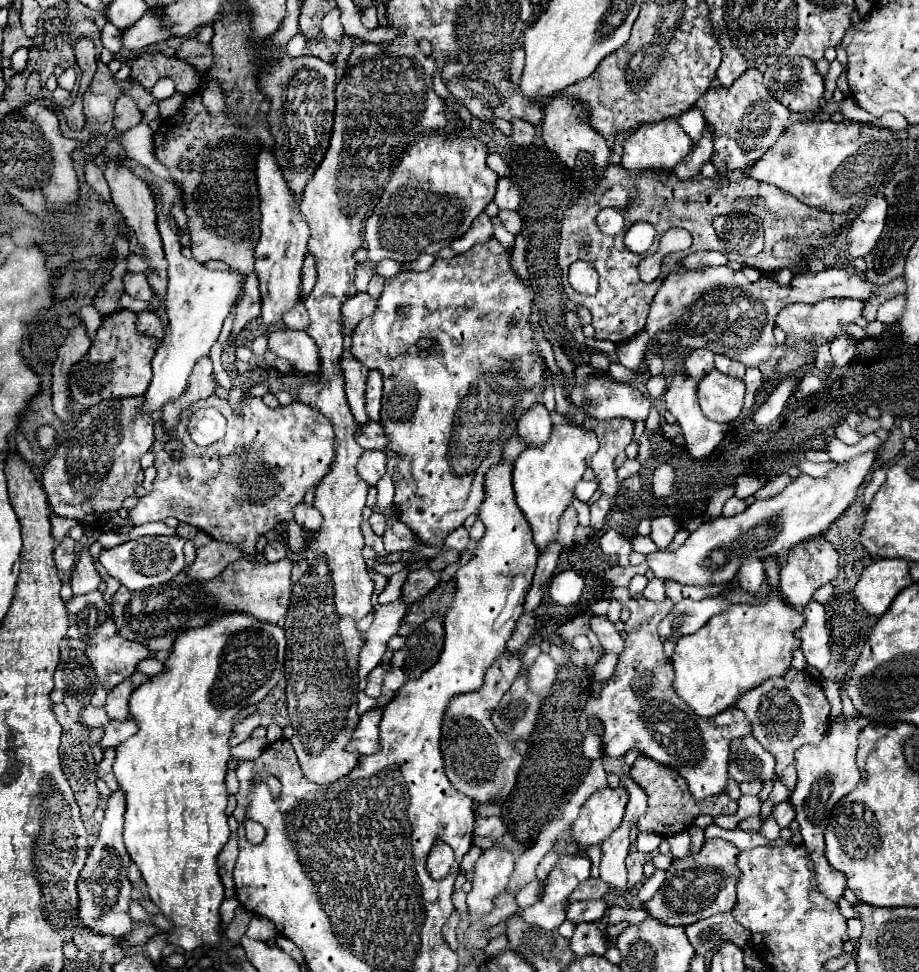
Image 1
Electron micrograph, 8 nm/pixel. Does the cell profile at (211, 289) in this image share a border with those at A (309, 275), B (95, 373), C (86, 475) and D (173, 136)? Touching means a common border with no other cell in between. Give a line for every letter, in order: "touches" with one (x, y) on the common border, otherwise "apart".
A: apart
B: touches (151, 367)
C: touches (143, 404)
D: touches (240, 272)

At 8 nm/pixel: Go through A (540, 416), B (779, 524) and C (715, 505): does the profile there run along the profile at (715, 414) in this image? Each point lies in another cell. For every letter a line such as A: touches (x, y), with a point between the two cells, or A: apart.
A: apart
B: apart
C: apart

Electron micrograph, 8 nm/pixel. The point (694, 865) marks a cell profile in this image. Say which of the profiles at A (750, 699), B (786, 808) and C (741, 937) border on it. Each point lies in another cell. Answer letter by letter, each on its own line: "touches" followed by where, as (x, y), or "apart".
A: apart
B: apart
C: touches (708, 917)

